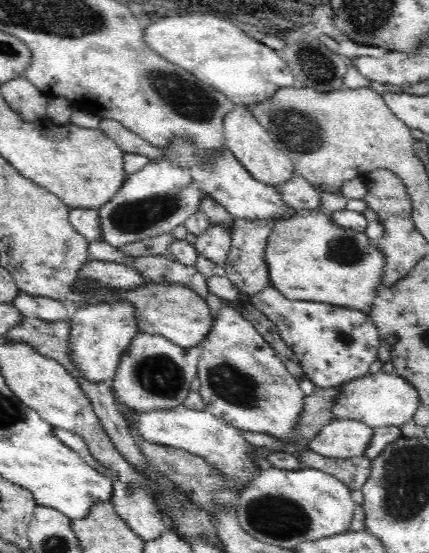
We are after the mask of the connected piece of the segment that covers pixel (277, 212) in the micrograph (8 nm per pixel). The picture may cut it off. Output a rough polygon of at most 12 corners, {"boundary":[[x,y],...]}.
{"boundary":[[177,138],[98,209],[115,249],[171,232],[201,197],[232,220],[299,212],[226,149]]}

